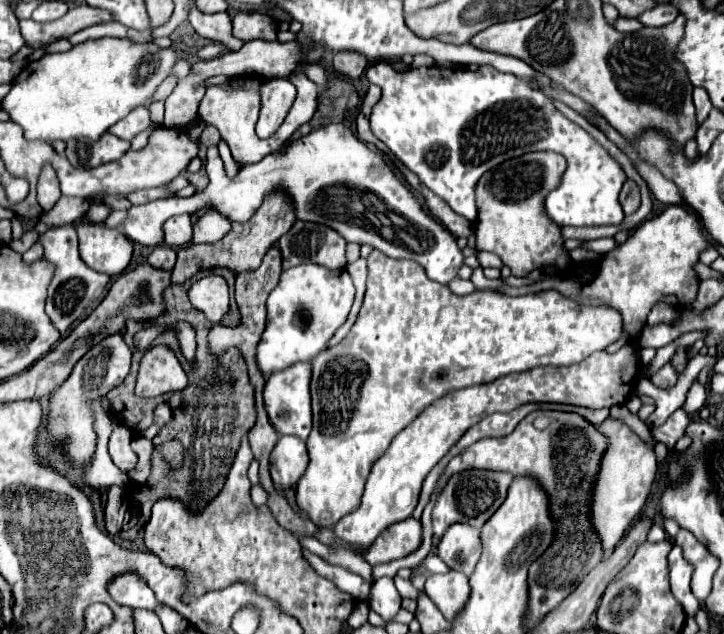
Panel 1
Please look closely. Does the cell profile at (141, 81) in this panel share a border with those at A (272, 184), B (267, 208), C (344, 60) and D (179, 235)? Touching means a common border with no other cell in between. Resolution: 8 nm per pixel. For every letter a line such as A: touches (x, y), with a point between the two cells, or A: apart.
A: apart
B: apart
C: apart
D: apart

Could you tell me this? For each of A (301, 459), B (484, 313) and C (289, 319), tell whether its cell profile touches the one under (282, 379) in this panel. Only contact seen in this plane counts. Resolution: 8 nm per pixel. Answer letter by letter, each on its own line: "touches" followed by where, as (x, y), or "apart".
A: touches (293, 436)
B: touches (310, 400)
C: touches (288, 367)

